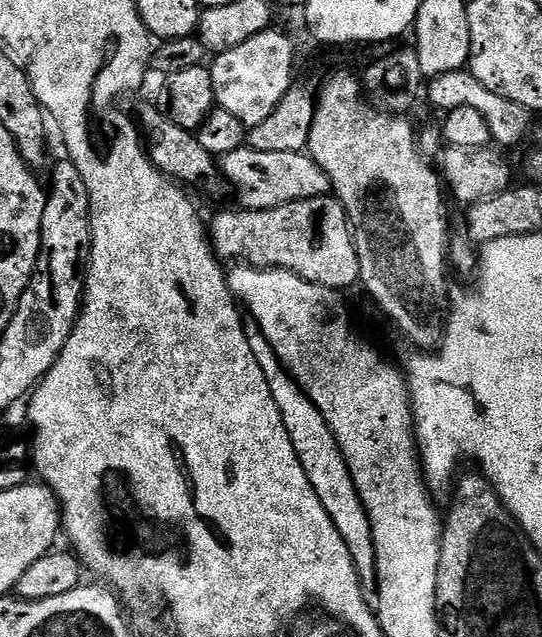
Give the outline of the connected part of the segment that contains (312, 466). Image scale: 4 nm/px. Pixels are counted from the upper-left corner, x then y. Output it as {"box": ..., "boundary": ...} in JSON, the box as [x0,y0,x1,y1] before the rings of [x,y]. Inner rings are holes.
{"box":[244,317,378,585],"boundary":[[[245,317],[244,332],[251,347],[252,356],[255,356],[260,370],[264,372],[264,378],[268,382],[268,388],[272,391],[273,400],[280,409],[284,419],[284,428],[292,439],[292,446],[296,449],[296,456],[300,459],[300,466],[307,473],[316,496],[327,509],[328,516],[332,517],[333,524],[343,537],[348,550],[352,555],[353,563],[356,564],[357,572],[367,585],[375,585],[378,579],[376,568],[375,541],[372,540],[371,521],[368,520],[367,510],[363,501],[360,500],[355,482],[352,480],[350,469],[344,460],[342,450],[331,432],[330,425],[324,420],[323,414],[311,402],[311,398],[296,384],[295,380],[283,368],[282,362],[272,351],[267,337],[260,330],[260,326],[252,317]]]}

